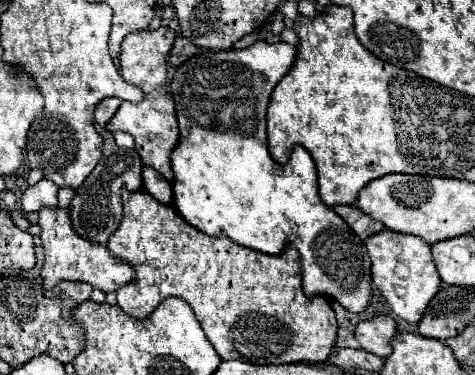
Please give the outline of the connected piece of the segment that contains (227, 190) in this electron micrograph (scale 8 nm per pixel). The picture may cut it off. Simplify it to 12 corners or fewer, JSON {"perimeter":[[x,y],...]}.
{"perimeter":[[287,42],[175,68],[173,206],[363,312],[371,262],[299,144],[267,150]]}

